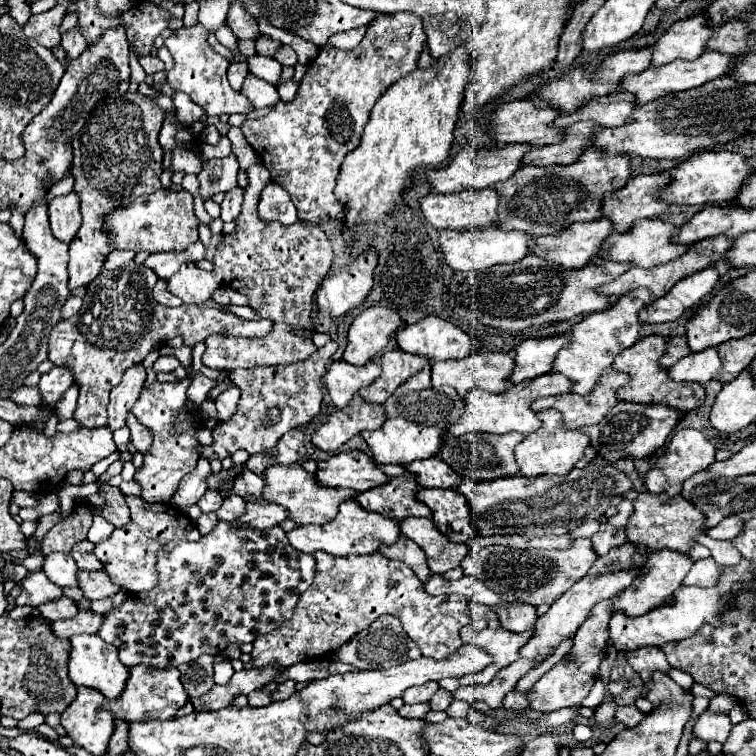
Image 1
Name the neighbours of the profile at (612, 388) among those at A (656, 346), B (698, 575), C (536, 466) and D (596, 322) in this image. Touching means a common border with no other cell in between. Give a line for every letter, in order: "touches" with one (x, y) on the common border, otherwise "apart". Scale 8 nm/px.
A: touches (626, 384)
B: apart
C: touches (562, 418)
D: touches (594, 386)

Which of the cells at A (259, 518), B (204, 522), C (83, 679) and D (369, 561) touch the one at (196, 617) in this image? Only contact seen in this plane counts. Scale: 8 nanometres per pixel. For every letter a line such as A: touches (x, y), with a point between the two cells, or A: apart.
A: touches (263, 529)
B: touches (212, 529)
C: touches (116, 649)
D: touches (296, 604)

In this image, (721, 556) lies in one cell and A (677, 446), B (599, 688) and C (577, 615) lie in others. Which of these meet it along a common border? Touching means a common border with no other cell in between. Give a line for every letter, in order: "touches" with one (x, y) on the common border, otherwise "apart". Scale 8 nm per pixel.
A: apart
B: apart
C: apart

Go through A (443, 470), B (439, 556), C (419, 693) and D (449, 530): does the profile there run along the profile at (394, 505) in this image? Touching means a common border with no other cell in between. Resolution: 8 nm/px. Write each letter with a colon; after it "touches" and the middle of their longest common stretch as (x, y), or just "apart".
A: touches (416, 478)
B: touches (415, 516)
C: apart
D: touches (424, 503)

